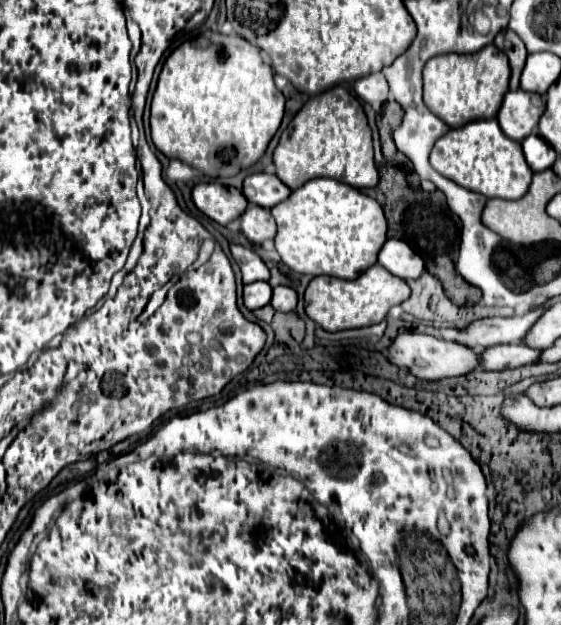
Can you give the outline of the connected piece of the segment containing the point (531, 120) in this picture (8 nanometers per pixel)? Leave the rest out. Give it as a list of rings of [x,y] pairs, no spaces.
[[[522,88],[510,90],[504,96],[502,108],[498,112],[498,124],[508,138],[522,140],[532,134],[540,116],[544,112],[544,98],[540,94],[526,92]]]

